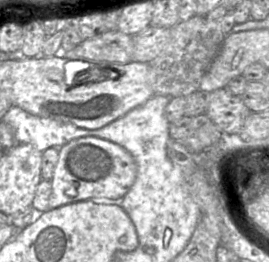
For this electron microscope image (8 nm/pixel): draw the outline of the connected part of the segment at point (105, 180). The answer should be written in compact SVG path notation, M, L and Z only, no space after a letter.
M95 136L74 139L59 149L59 160L51 178L50 209L93 199L120 202L135 182L137 165L120 145Z

